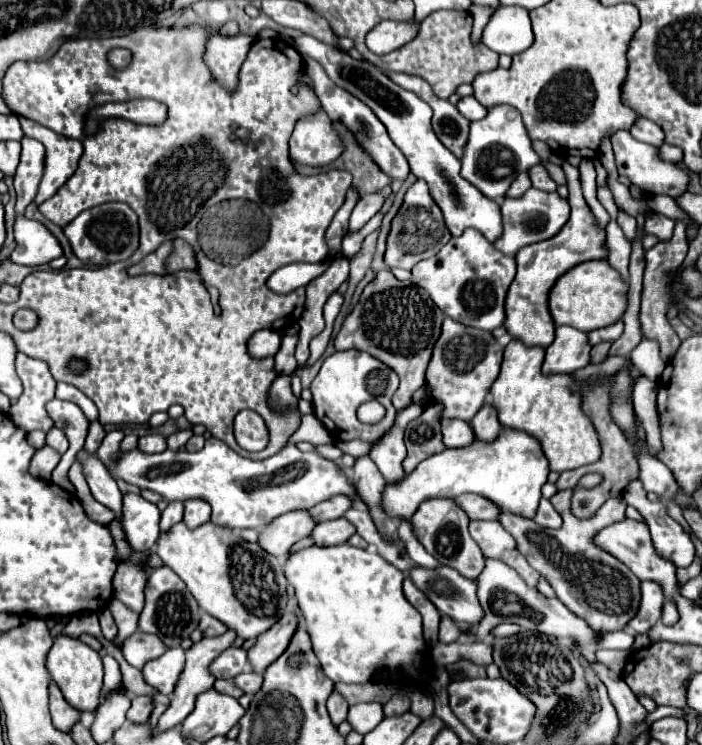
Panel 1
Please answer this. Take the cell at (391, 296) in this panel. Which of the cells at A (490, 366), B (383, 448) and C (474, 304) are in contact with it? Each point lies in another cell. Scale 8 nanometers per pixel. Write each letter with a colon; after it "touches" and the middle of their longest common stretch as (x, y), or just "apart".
A: touches (431, 350)
B: touches (406, 407)
C: touches (428, 296)

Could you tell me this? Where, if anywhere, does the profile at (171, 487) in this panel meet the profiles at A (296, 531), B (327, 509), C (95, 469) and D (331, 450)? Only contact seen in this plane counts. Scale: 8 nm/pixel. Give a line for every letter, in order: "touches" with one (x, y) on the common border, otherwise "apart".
A: touches (282, 514)
B: touches (334, 495)
C: touches (105, 467)
D: touches (324, 457)

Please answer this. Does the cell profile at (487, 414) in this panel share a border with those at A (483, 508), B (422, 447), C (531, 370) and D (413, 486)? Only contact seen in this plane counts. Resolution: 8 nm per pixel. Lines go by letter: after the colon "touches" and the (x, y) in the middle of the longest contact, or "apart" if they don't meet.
A: apart
B: apart
C: touches (496, 413)
D: touches (491, 440)

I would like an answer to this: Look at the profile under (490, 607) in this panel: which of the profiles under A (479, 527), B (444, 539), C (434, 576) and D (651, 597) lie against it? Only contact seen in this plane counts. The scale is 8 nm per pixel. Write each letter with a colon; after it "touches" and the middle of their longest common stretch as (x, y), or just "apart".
A: touches (514, 570)
B: touches (482, 569)
C: touches (480, 604)
D: touches (630, 631)

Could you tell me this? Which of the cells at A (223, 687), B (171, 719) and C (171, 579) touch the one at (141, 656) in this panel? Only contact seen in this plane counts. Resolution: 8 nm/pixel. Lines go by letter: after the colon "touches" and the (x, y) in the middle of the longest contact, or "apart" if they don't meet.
A: apart
B: apart
C: touches (154, 634)

